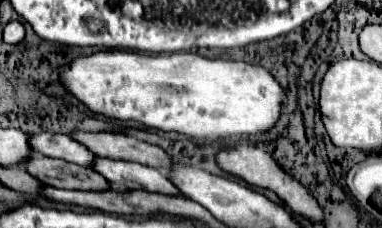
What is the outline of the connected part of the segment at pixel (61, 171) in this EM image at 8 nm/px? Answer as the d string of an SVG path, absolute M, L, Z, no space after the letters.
M33 155L27 161L27 171L49 187L77 191L109 191L111 183L95 169L79 167L61 159Z

